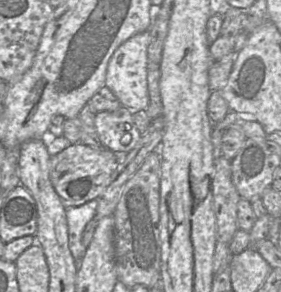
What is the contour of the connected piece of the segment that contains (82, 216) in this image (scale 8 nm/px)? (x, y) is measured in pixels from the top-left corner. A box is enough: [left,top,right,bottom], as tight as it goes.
[66,199,98,263]

